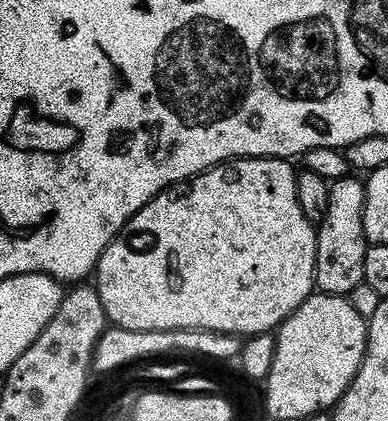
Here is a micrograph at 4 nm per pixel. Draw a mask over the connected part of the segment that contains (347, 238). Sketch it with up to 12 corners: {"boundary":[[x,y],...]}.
{"boundary":[[330,182],[315,227],[313,282],[349,297],[363,283],[365,184]]}

